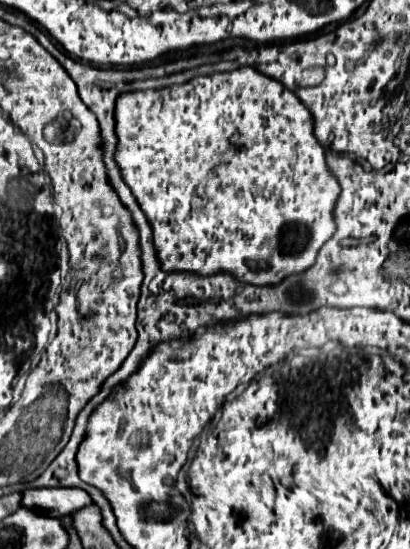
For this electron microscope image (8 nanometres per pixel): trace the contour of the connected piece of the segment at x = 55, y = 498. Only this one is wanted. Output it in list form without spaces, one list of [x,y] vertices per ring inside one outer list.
[[[62,487],[62,489],[26,489],[22,497],[22,505],[42,511],[50,517],[72,515],[82,507],[92,505],[90,495],[78,487]]]

